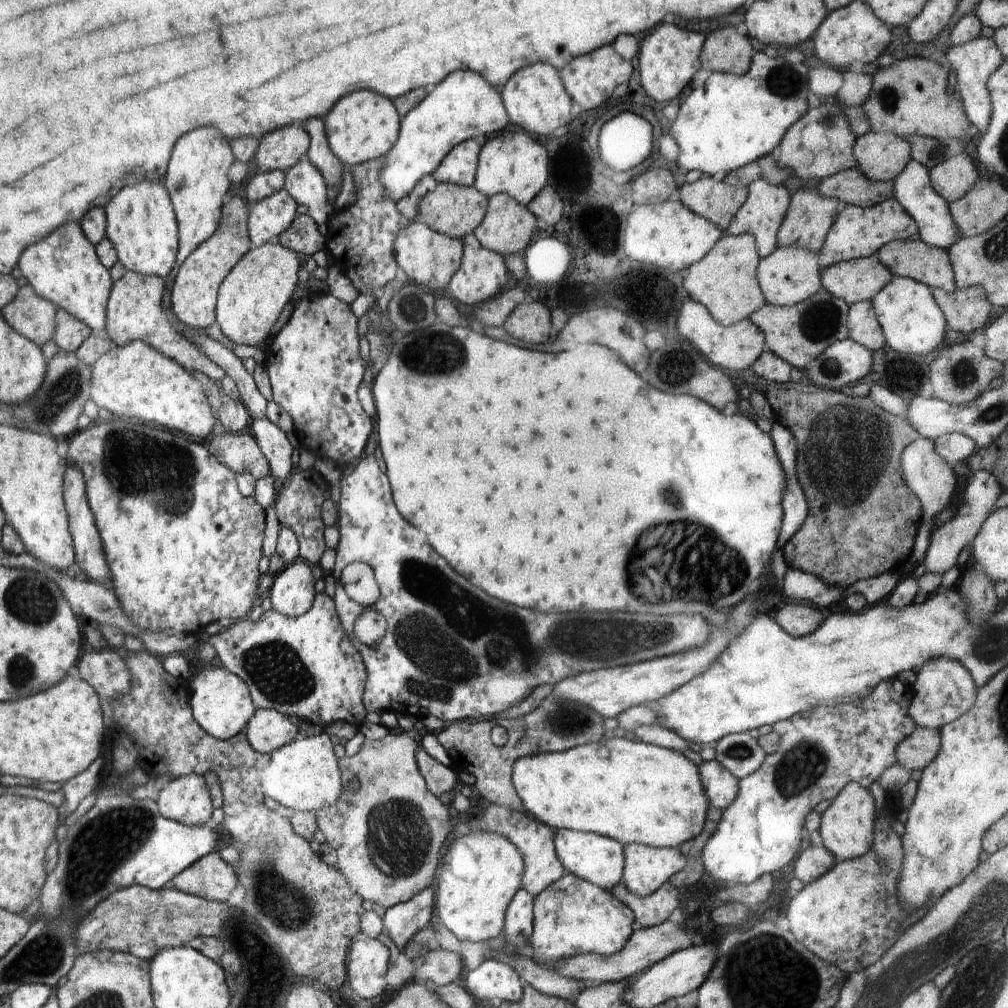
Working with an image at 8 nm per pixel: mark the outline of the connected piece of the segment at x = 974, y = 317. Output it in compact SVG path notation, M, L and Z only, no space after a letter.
M982 286L956 289L951 293L933 288L933 297L946 317L949 332L974 332L986 326L992 314L992 303Z

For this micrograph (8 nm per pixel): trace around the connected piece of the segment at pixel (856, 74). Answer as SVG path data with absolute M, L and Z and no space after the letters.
M858 68L842 74L843 85L835 99L847 107L862 107L872 88L872 75L862 73Z

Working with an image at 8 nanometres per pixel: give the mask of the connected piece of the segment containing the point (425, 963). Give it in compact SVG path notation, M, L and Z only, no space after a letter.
M445 949L424 953L414 962L414 980L427 982L432 980L438 986L460 982L466 967L457 953Z

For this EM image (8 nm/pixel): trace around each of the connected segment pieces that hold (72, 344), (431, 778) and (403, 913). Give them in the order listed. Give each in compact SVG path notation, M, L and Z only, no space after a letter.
M58 309L57 329L52 340L56 342L60 351L75 353L91 336L90 334L90 326L86 326L84 322L80 322L75 315L68 314L66 310Z
M421 747L416 750L416 760L420 774L432 794L439 797L446 792L455 790L458 772L455 772L451 767L442 766L438 760L434 760Z
M428 886L408 900L386 909L382 917L383 932L396 944L399 950L408 950L408 942L420 930L435 924L435 887Z

